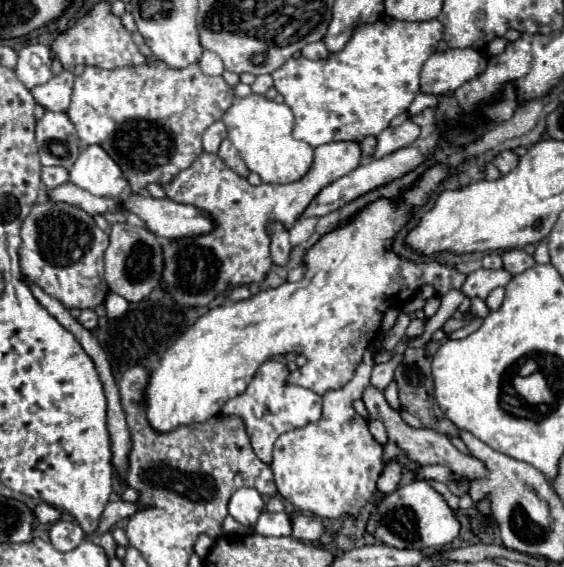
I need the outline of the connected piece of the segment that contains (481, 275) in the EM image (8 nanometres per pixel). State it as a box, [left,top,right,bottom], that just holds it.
[462,268,510,300]

